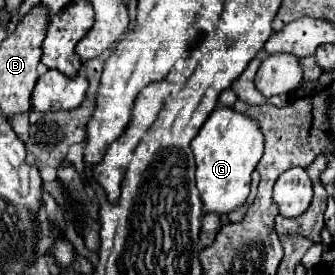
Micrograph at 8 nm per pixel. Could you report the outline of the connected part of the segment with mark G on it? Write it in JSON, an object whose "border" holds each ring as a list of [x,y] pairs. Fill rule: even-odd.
{"border":[[[217,106],[193,138],[191,148],[197,162],[197,190],[201,194],[203,212],[223,216],[241,208],[249,196],[251,172],[263,156],[263,134],[259,132],[257,122],[235,110]]]}

